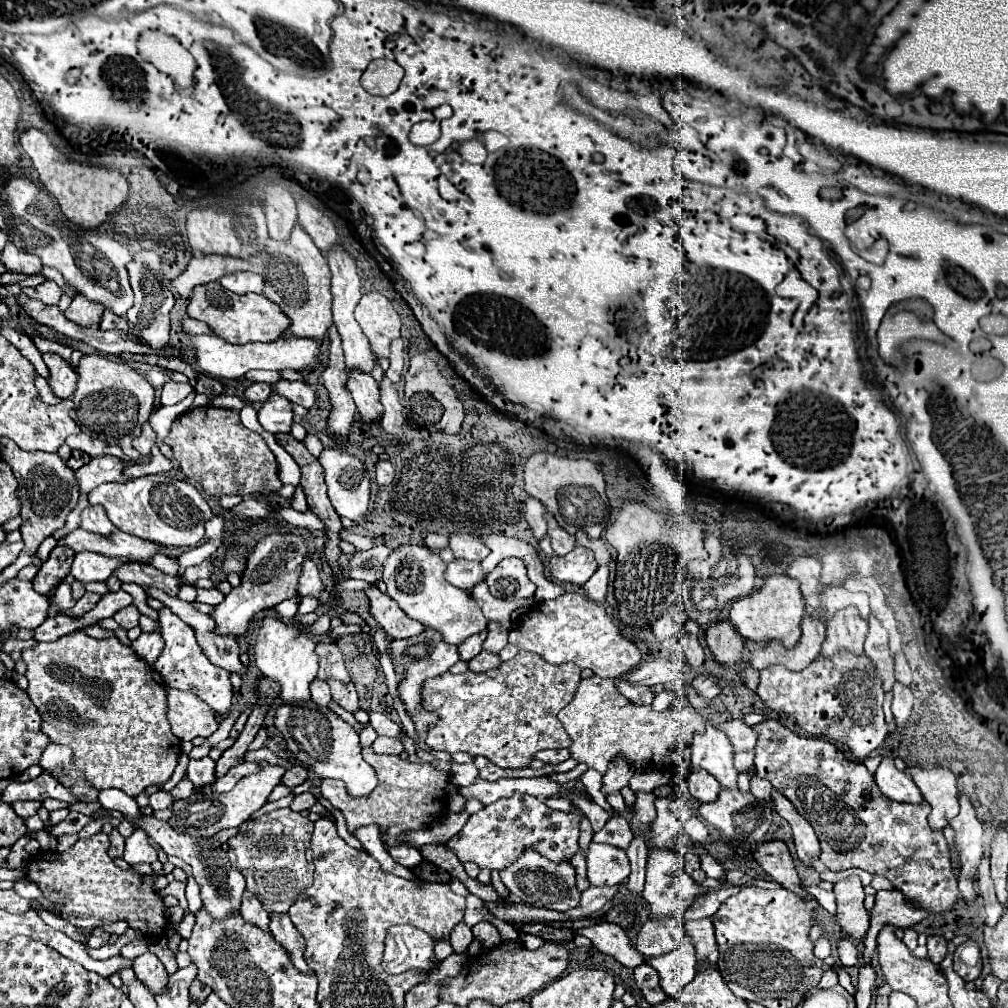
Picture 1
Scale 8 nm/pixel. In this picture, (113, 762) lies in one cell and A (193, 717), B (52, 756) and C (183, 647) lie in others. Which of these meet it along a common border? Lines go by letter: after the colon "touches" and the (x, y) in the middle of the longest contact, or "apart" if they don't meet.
A: touches (168, 719)
B: touches (74, 765)
C: touches (161, 676)

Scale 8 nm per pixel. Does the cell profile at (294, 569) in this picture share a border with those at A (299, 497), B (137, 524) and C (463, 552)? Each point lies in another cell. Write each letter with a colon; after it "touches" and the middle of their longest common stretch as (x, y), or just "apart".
A: apart
B: apart
C: apart

